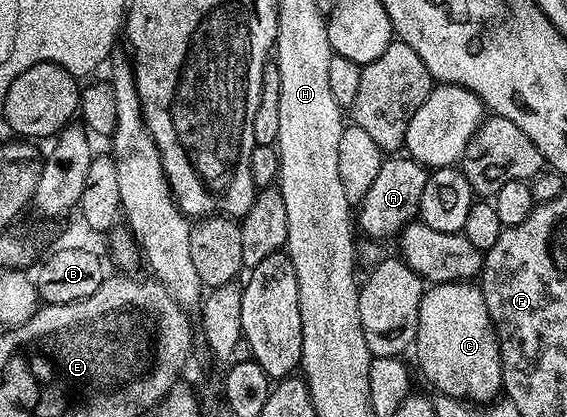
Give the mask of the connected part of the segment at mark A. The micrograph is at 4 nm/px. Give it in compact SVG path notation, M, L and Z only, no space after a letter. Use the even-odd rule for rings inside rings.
M399 157L384 158L376 180L373 185L369 185L365 197L357 203L358 230L362 234L364 231L371 239L394 240L419 214L421 192L425 190L428 168L410 157L395 158Z

